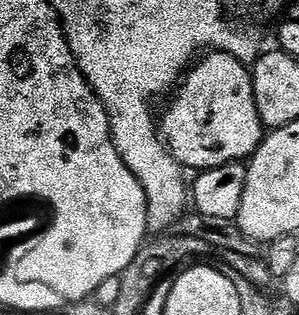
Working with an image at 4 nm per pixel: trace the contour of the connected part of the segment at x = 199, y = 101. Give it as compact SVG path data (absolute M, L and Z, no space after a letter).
M209 51L203 58L197 59L189 67L172 98L172 105L165 110L164 116L162 112L159 117L158 131L172 157L185 169L203 170L247 161L264 140L266 129L254 102L254 82L249 65L230 54Z

